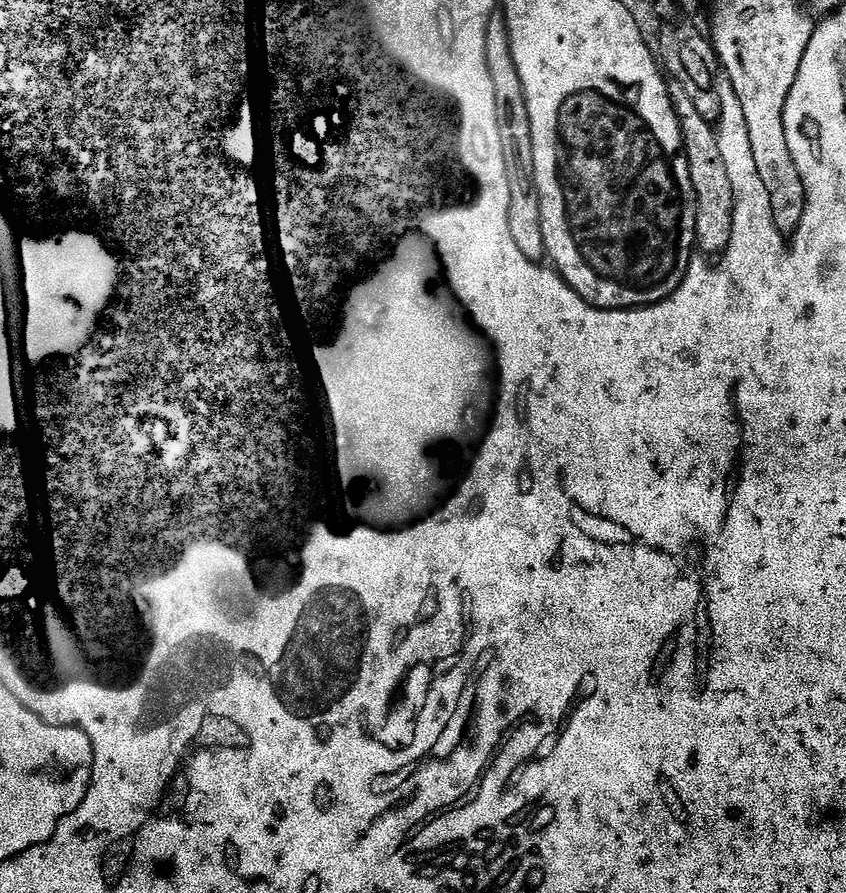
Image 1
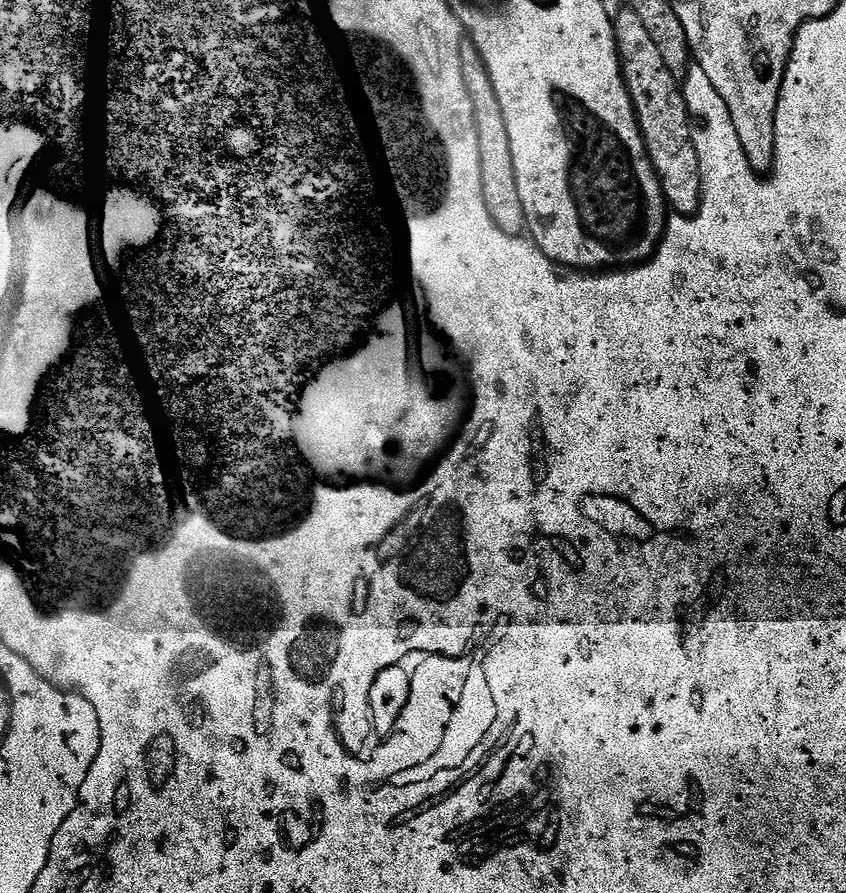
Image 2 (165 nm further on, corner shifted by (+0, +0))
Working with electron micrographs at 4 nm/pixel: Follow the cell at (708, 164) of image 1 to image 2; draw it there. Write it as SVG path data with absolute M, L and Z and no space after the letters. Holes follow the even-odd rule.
M624 6L620 13L615 13L612 23L612 34L616 39L616 54L620 59L620 72L624 76L624 85L628 88L628 97L632 100L632 109L636 112L637 126L644 139L646 159L652 164L653 171L659 177L660 188L664 191L665 201L672 204L677 213L691 214L700 203L700 177L696 166L696 151L690 143L690 117L684 107L684 97L678 87L677 77L662 62L662 54L654 46L642 20L630 6Z

